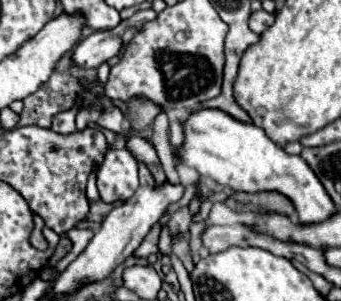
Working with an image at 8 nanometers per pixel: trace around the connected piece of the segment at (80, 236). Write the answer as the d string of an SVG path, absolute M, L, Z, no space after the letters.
M72 228L70 232L66 232L64 236L68 236L70 240L72 240L72 250L56 264L56 274L60 274L76 256L80 256L82 252L84 252L84 248L88 246L88 242L92 240L92 236L94 236L94 232L92 230L78 230L78 228Z

